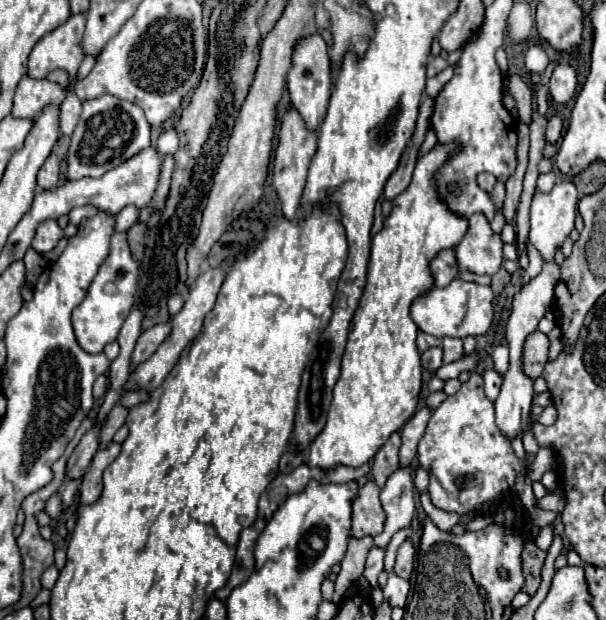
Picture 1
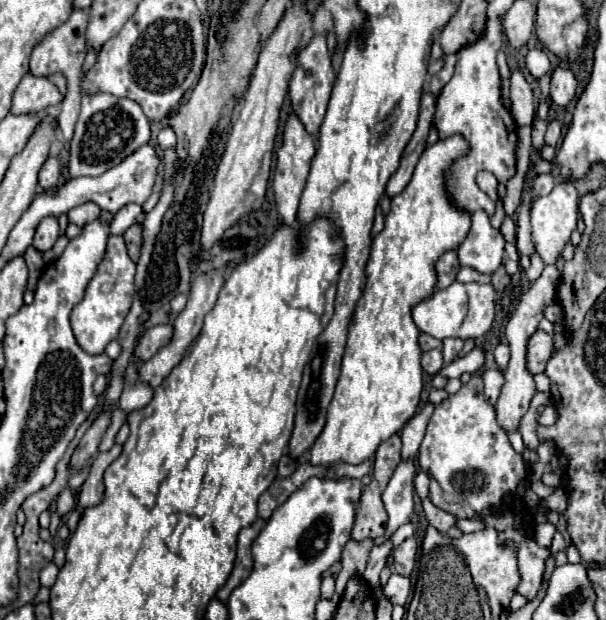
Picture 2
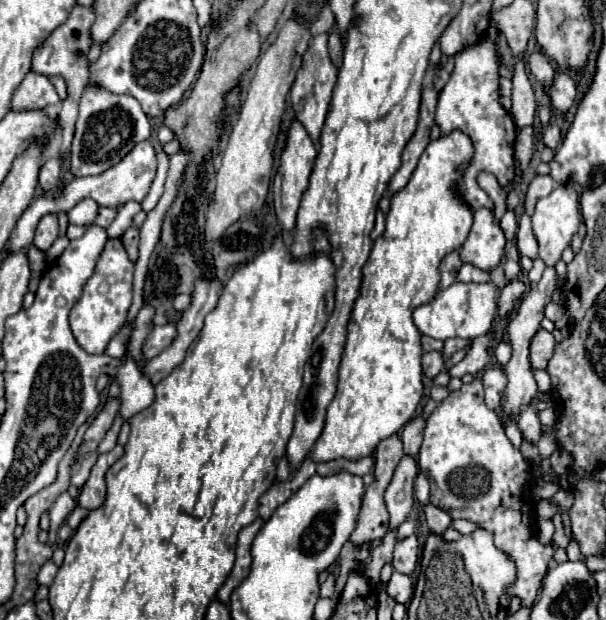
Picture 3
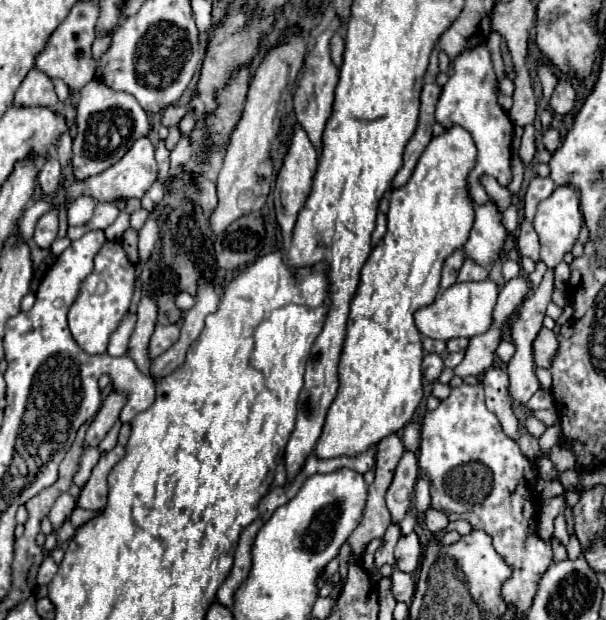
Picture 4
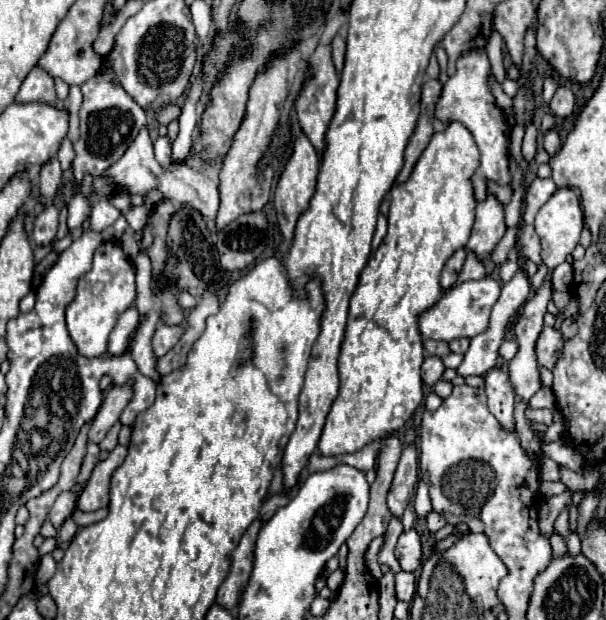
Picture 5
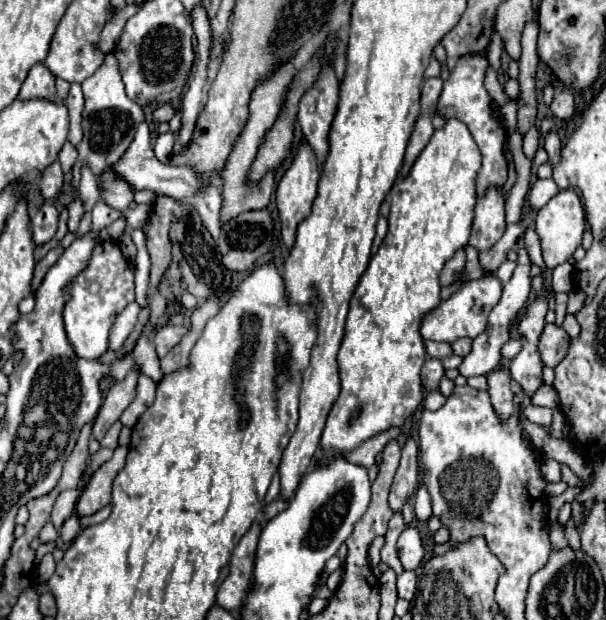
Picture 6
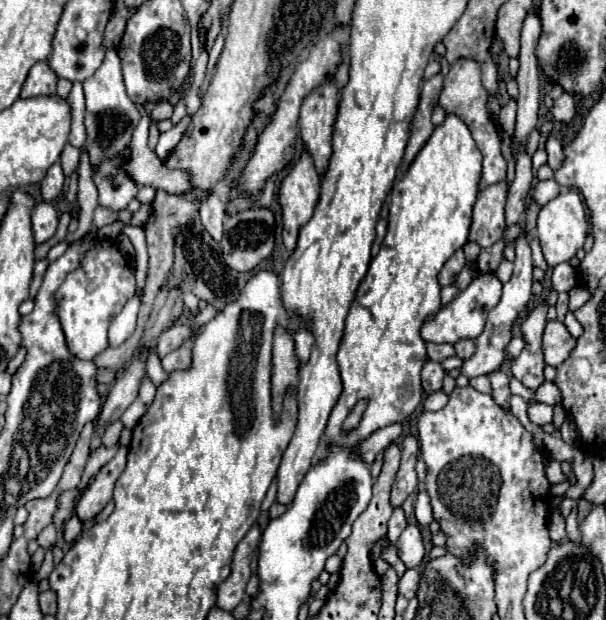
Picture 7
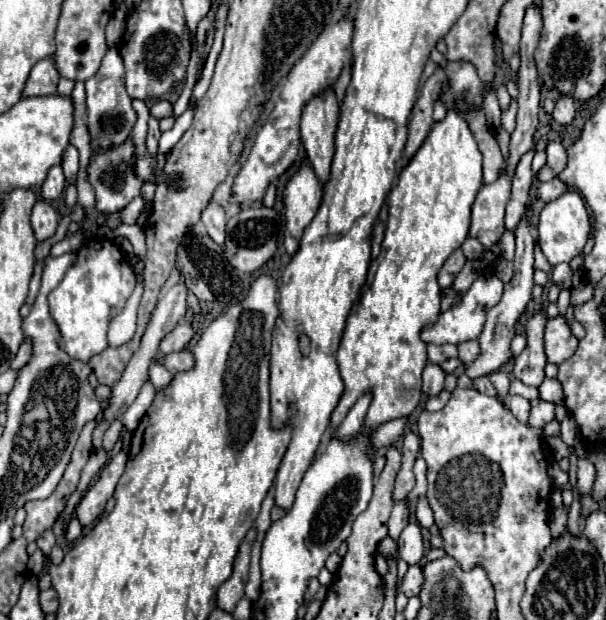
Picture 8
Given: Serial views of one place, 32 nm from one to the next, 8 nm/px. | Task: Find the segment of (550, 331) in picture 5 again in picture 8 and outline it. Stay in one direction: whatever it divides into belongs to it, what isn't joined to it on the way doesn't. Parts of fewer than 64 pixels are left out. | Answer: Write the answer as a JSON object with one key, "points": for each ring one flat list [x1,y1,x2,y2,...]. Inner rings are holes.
{"points":[[556,316,546,322,544,332,544,348,546,348,546,360,552,364,562,364,572,352,576,350,578,340,570,332,570,326,566,324,564,316]]}

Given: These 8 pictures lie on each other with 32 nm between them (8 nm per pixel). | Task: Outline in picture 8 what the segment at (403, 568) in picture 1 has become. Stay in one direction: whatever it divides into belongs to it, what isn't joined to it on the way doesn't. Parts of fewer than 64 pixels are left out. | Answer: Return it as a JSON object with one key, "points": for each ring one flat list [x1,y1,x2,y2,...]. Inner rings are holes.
{"points":[[410,522,404,532,398,538,398,556,408,564,420,564,422,556,424,556,424,544,422,544,422,536,420,536,420,526,416,522]]}

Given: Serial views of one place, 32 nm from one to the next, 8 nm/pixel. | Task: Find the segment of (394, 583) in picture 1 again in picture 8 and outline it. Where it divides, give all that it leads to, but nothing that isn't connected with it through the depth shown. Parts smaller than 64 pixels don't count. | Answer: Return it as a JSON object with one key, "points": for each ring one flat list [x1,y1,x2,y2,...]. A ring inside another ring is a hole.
{"points":[[410,566,410,568,408,568,408,572,406,572,406,576,402,578,402,586,400,586,402,594,406,594,408,598,412,598,412,596,418,596,422,580,424,580,422,568,420,568,420,566]]}

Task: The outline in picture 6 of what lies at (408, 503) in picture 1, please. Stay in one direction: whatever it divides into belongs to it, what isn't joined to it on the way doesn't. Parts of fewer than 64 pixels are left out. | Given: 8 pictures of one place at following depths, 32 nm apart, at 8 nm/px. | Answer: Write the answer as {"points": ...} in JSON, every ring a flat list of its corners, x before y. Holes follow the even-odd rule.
{"points":[[408,438,402,448,402,460,394,476,394,484,388,498,392,512,402,512,402,506,410,496,414,496,418,484,420,484,418,482,418,444,414,438]]}

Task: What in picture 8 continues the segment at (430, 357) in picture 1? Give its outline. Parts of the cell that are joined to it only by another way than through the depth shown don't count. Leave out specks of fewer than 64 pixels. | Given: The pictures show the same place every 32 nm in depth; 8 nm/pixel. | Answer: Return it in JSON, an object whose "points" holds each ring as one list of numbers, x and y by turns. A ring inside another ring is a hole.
{"points":[[428,362,422,372,422,390,426,396,436,396,444,388,444,370,438,364]]}

